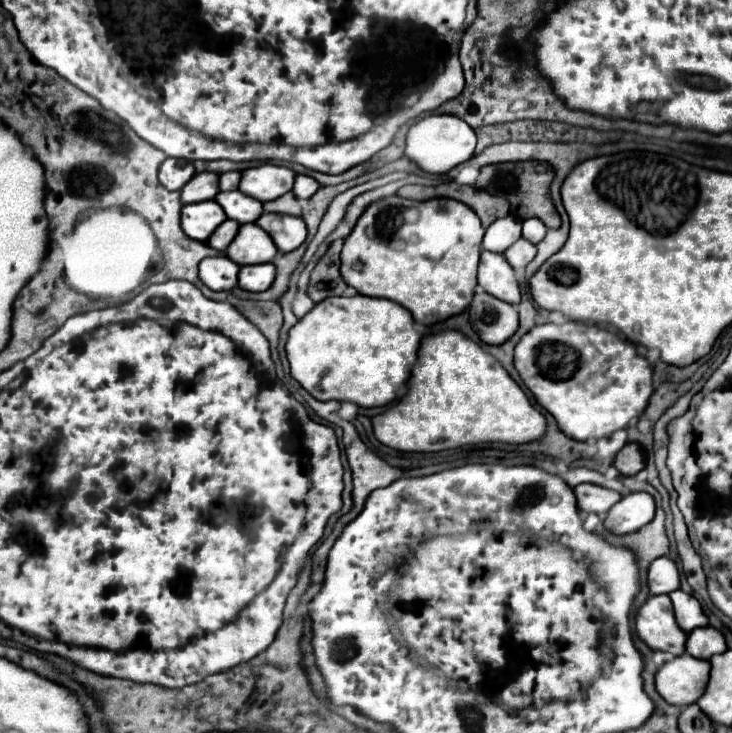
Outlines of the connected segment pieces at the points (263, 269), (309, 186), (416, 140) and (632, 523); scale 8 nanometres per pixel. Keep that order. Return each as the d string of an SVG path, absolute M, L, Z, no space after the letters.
M263 264L263 266L241 266L239 270L239 288L249 292L263 292L271 286L275 278L275 266Z
M299 174L295 178L295 186L293 186L293 194L297 198L311 198L315 192L319 190L319 184L311 178L311 176L305 176L305 174Z
M431 114L413 124L407 132L407 148L405 156L417 162L417 166L429 174L445 174L457 164L469 160L475 152L475 132L459 120L457 116L449 114Z
M631 492L621 498L605 518L605 528L613 534L629 534L645 526L655 516L655 500L647 492Z

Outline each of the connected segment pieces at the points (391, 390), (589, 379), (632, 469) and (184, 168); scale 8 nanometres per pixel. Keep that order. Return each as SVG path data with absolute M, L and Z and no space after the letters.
M357 294L353 297L337 296L317 302L291 330L285 344L291 376L317 400L347 400L363 408L385 406L393 402L409 380L411 368L417 360L419 332L413 326L409 310L393 300L369 298Z
M565 322L561 326L541 324L523 334L515 346L515 368L523 378L523 384L535 396L537 404L543 406L557 420L561 432L573 440L607 438L615 430L627 428L629 422L645 410L653 394L651 364L637 356L631 344L619 340L607 330L581 322Z
M635 442L625 444L617 456L615 456L615 468L623 474L623 476L633 476L637 472L641 472L645 468L645 458L641 452L641 446Z
M167 158L159 168L159 182L167 190L181 190L181 186L185 186L193 174L195 168L191 162L185 162L181 158Z

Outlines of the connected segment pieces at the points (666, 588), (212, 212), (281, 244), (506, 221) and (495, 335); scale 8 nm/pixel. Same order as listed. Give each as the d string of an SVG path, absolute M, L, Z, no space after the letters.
M669 556L657 558L647 572L651 594L669 594L679 588L679 570Z
M215 200L187 204L181 210L181 230L189 238L201 242L205 242L215 232L215 228L225 220L227 216Z
M261 214L257 224L273 238L275 246L281 252L291 252L299 248L307 238L305 222L297 216L285 214Z
M505 216L501 220L495 220L487 228L483 238L483 250L503 254L519 238L521 238L521 222L515 216Z
M487 292L473 296L469 306L469 322L479 338L487 344L503 344L519 328L515 306L497 300Z

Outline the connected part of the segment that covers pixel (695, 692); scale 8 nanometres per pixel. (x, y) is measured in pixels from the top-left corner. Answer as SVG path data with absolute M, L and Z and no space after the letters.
M683 654L659 668L655 674L655 686L669 704L689 706L703 696L709 682L709 672L709 662L701 662L697 658L689 658L689 654Z

